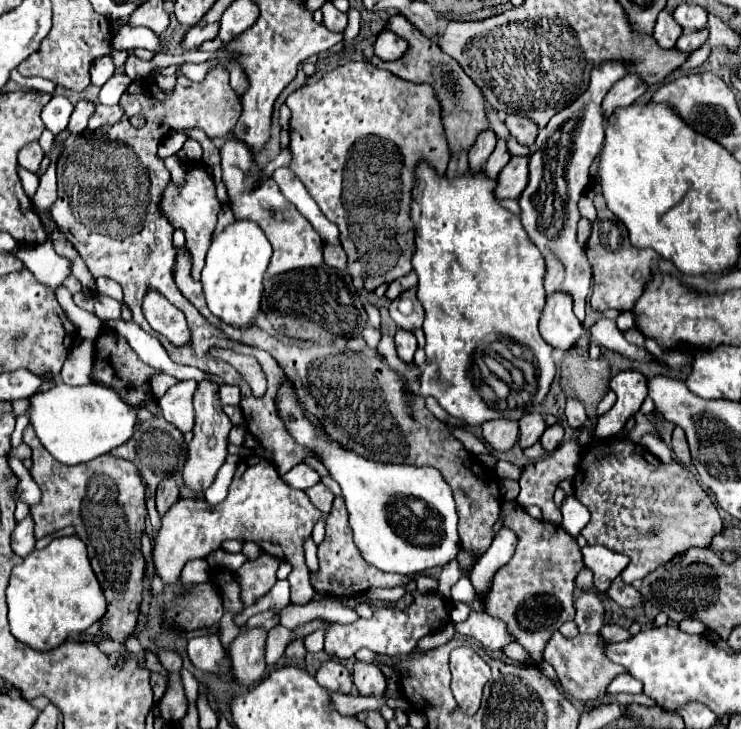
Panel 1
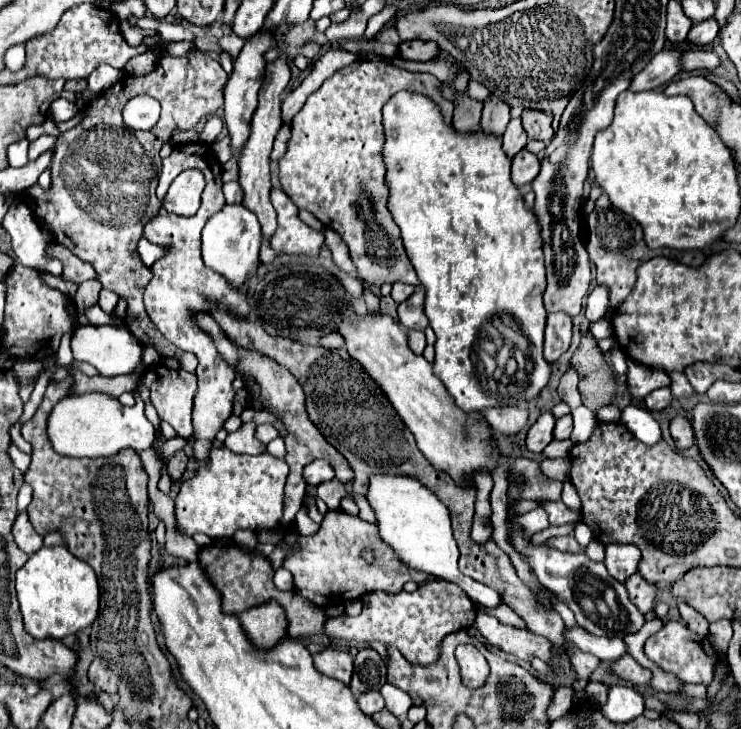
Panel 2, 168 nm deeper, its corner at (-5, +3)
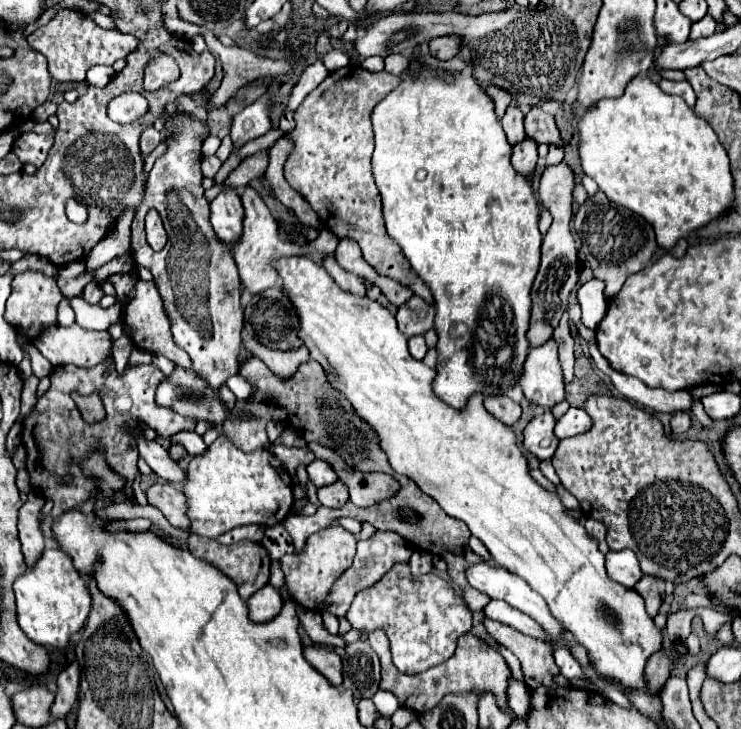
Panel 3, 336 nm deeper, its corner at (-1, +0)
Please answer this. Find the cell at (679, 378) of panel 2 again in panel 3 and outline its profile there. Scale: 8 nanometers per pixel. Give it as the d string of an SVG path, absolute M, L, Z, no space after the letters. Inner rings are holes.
M697 400L693 404L691 412L693 413L694 418L698 420L704 428L709 429L712 427L713 421L705 413L703 405L700 400Z

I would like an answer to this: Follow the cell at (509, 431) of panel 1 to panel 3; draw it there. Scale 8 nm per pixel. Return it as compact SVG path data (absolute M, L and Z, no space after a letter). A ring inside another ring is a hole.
M507 395L485 397L485 409L505 425L513 425L521 415L521 407Z

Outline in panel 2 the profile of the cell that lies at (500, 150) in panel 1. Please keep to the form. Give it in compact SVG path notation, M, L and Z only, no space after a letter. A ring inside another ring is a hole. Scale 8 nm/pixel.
M511 118L505 134L501 136L501 142L503 142L503 150L507 154L507 158L511 160L521 148L525 148L527 144L527 136L525 136L525 130L521 126L521 118Z

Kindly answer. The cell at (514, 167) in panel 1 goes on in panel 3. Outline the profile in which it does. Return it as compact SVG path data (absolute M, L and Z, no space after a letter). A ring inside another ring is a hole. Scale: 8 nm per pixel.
M525 137L521 143L513 147L513 167L521 175L531 175L537 163L537 143L531 137Z

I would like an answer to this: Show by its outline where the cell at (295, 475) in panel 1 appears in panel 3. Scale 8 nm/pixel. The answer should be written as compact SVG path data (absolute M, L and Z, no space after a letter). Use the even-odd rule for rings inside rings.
M315 459L309 467L307 467L307 473L309 473L309 479L315 487L325 487L329 483L335 483L339 477L337 473L333 471L333 467L327 463L327 461L321 461L321 459Z

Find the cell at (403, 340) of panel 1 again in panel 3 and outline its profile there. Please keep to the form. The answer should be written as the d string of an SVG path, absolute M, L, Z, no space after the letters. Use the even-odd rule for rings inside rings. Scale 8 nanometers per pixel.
M417 335L417 337L411 337L409 339L409 351L415 359L423 359L425 353L427 353L427 345L425 345L425 339L423 335Z

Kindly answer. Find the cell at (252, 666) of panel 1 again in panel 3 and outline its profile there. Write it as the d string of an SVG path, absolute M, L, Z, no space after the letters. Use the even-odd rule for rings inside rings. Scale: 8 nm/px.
M267 583L257 593L253 593L253 597L249 597L247 605L249 605L249 617L253 617L253 621L257 623L265 623L281 611L283 599L279 591L271 583Z

